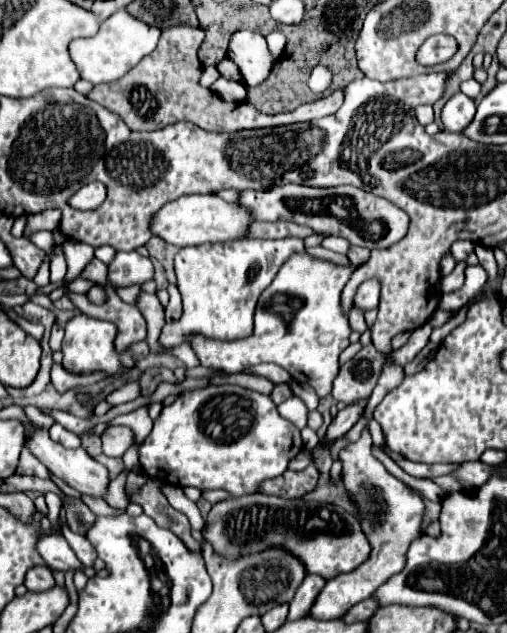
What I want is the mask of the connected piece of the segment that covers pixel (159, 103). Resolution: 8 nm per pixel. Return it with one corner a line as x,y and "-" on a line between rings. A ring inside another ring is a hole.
174,26
164,30
156,50
142,58
124,78
112,84
98,84
88,94
90,100
102,104
110,112
118,114
130,130
160,130
168,124
176,124
180,120
204,120
194,122
202,124
208,132
236,132
246,128
266,128
266,126
282,126
296,122
310,122
314,118
324,118
336,114
344,102
344,94
340,90
332,92
326,98
320,98
310,104
302,104
294,112
286,114
264,114
258,112
250,102
222,102
212,91
200,84
202,65
198,58
198,49
205,38
205,32
199,27

